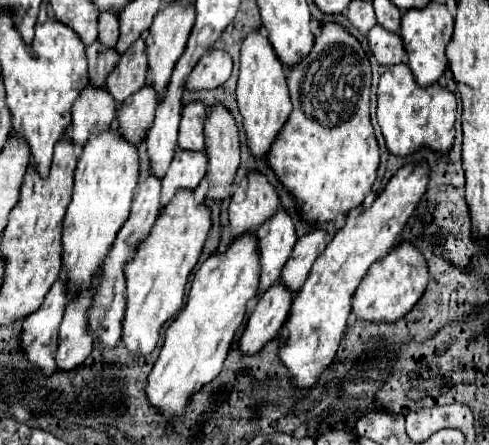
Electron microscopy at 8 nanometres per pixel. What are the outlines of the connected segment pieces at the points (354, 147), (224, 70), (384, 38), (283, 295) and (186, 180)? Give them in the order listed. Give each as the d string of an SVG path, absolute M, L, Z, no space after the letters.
M325 24L307 58L287 74L293 112L267 162L293 196L305 222L323 226L363 204L377 178L379 146L369 120L371 64L361 44L339 24Z
M209 50L201 56L193 72L189 74L185 82L185 90L197 92L197 90L213 90L223 86L231 76L231 56L223 50Z
M375 26L369 32L367 40L369 40L369 50L373 52L375 60L383 68L405 62L405 50L403 50L403 42L399 34L389 34L387 30L381 30L379 26Z
M279 284L259 298L255 312L249 316L243 336L239 340L239 350L243 354L257 354L269 340L277 336L277 332L289 316L291 298L293 296L289 294L289 290L285 290L285 286Z
M177 150L173 162L163 178L161 186L161 208L165 208L177 190L195 190L205 176L205 152L189 154L187 150Z

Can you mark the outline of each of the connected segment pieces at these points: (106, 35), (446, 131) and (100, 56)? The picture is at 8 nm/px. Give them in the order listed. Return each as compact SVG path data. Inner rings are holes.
M101 14L99 16L99 42L105 46L105 48L115 48L117 44L117 38L119 38L119 20L115 14Z
M407 64L393 66L393 70L385 70L381 76L377 88L377 122L391 154L405 158L425 146L435 154L445 156L453 148L455 140L455 114L455 96L447 88L439 88L439 84L431 88L417 86Z
M93 42L91 46L87 46L87 60L89 60L91 86L105 88L105 80L117 66L119 54L115 50L105 50L99 42Z

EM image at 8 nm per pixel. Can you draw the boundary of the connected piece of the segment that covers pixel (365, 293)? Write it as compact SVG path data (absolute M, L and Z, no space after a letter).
M399 244L387 254L369 274L365 274L361 286L353 294L351 312L361 322L397 322L409 314L409 310L423 296L427 286L427 264L421 252L411 244Z

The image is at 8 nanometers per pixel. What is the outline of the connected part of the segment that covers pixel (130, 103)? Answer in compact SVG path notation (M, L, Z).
M145 84L137 94L133 94L129 100L123 102L123 108L119 110L119 134L127 140L139 146L141 140L147 138L149 128L153 126L157 108L157 96L153 94L151 86Z

